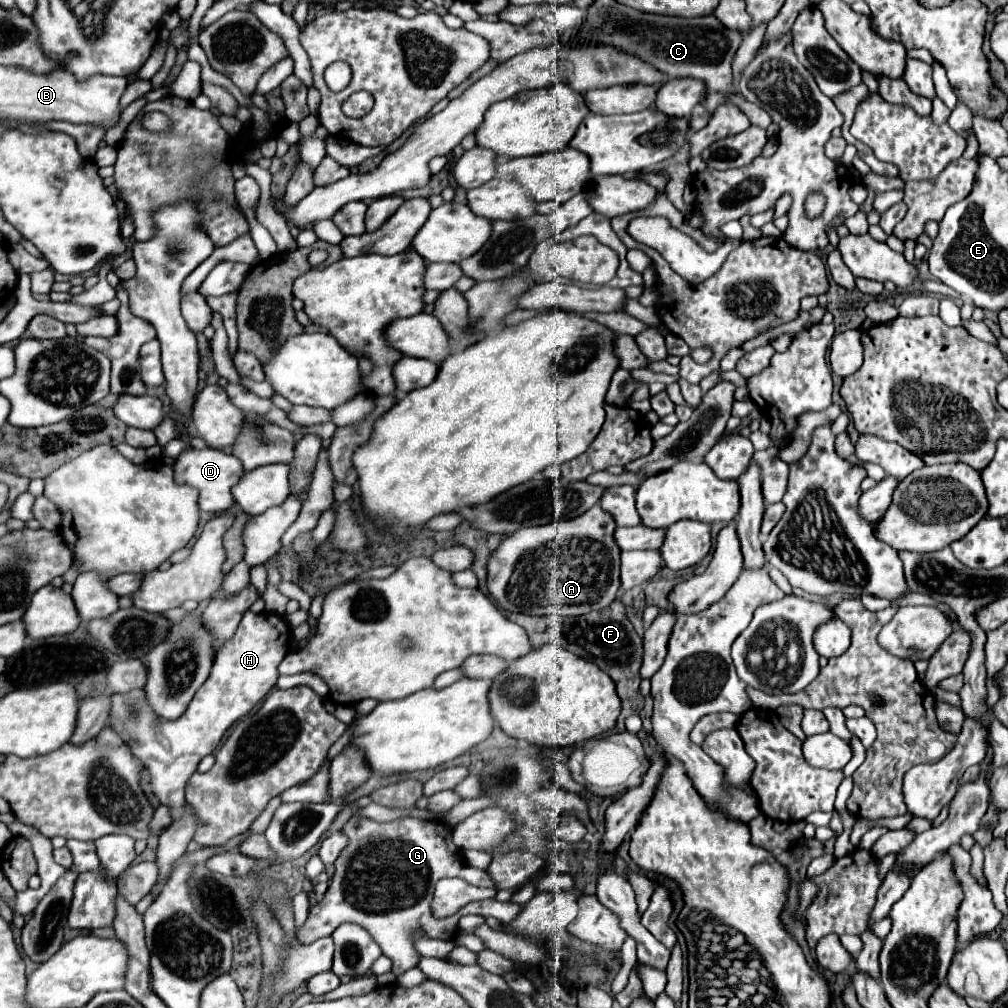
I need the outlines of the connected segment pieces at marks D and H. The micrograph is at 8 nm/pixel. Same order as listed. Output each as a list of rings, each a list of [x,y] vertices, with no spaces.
[[[190,447],[182,451],[182,455],[178,455],[178,459],[174,461],[174,481],[198,489],[198,507],[200,511],[208,511],[208,513],[224,513],[234,505],[230,489],[232,485],[238,483],[242,473],[244,469],[238,457],[208,447],[206,449]]]
[[[246,611],[236,635],[218,651],[210,677],[196,691],[186,713],[176,721],[156,717],[146,703],[144,691],[140,689],[112,695],[110,725],[130,745],[132,753],[146,765],[154,795],[160,799],[160,803],[172,807],[174,819],[182,815],[184,787],[190,775],[196,771],[200,759],[210,755],[218,747],[226,729],[244,717],[276,685],[278,665],[288,653],[288,641],[290,627],[286,619],[268,611],[258,615]]]

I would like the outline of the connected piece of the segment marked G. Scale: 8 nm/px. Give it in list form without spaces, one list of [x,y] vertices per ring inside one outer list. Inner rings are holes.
[[[352,817],[342,827],[342,833],[348,837],[348,845],[334,863],[336,873],[326,895],[310,909],[312,913],[308,913],[306,923],[298,931],[300,945],[310,945],[320,937],[328,937],[342,923],[358,923],[374,937],[382,953],[392,959],[392,973],[398,977],[410,967],[416,967],[420,961],[420,953],[414,949],[416,935],[426,935],[430,939],[452,939],[462,915],[474,913],[482,917],[496,917],[506,925],[522,911],[522,905],[512,901],[500,903],[496,899],[484,899],[468,903],[452,917],[432,917],[430,901],[438,879],[462,877],[478,887],[494,885],[486,871],[464,865],[458,847],[452,843],[452,829],[448,825],[418,817],[402,817],[390,823]]]

